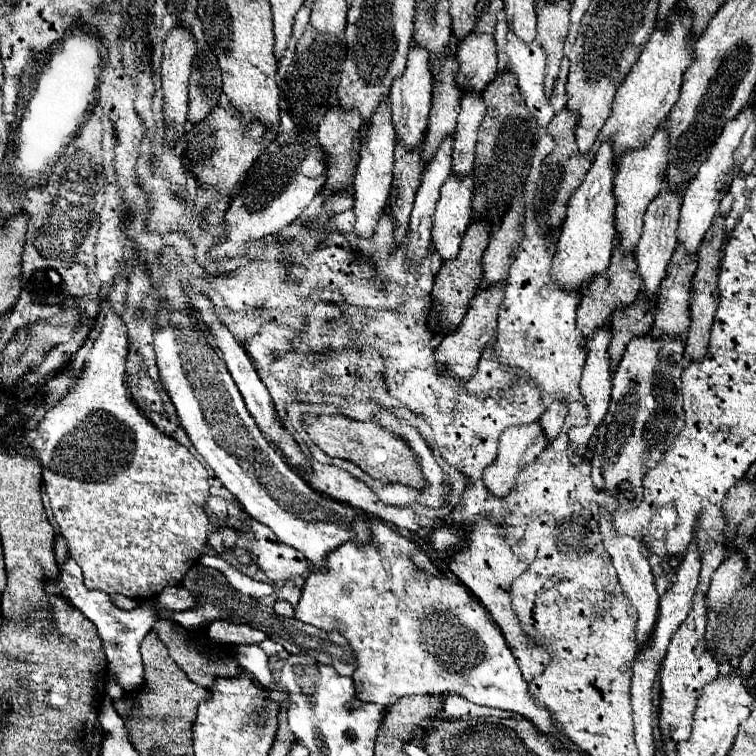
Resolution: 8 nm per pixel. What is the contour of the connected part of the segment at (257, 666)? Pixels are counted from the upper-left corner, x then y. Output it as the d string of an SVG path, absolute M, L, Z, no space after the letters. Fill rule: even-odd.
M238 645L232 649L234 653L234 659L240 667L244 667L246 671L254 673L258 681L262 681L262 685L270 691L270 681L272 681L272 675L268 671L268 655L258 647L258 645Z

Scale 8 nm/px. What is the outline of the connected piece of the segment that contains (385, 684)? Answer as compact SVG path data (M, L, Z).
M370 519L374 539L362 547L344 543L326 557L328 571L312 571L302 589L300 603L294 609L294 617L302 623L322 627L324 631L338 631L346 635L356 657L358 667L354 673L356 697L364 703L376 703L382 707L394 705L406 695L462 695L468 701L484 707L504 709L526 717L540 735L548 737L552 747L566 749L570 739L552 717L544 703L530 695L530 687L520 673L520 667L506 647L506 639L496 623L488 617L482 603L466 589L456 583L446 571L438 571L430 559L414 547L414 543L390 525Z

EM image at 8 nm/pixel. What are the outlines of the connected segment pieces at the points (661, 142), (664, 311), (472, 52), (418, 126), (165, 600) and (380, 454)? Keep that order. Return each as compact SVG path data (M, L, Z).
M662 125L658 131L648 139L644 147L628 151L620 157L618 175L614 181L614 197L616 197L616 231L620 235L620 245L626 253L634 251L638 243L638 235L642 233L642 219L650 205L650 201L658 195L662 185L662 175L666 175L666 131Z
M678 247L668 263L666 277L660 285L660 297L654 315L652 333L682 333L690 327L690 279L698 267L696 255L686 255Z
M490 1L478 13L474 31L462 39L456 49L460 71L458 83L466 91L482 91L498 73L496 69L496 41L494 41L494 27L496 15L504 9L502 1Z
M412 43L408 53L406 71L394 81L394 87L390 89L390 101L392 101L392 113L394 113L394 129L398 137L404 141L406 149L414 149L426 131L428 125L428 113L432 107L432 73L430 73L430 51L420 45Z
M68 559L64 563L58 565L60 573L56 579L46 581L46 591L52 595L62 595L68 599L68 603L72 603L72 607L78 607L78 611L82 611L86 615L86 619L90 619L96 627L98 633L104 641L104 651L106 651L106 659L108 659L108 671L116 677L116 681L124 687L124 691L134 691L138 687L144 685L144 673L142 673L142 657L140 657L140 643L146 637L146 633L154 627L154 619L156 619L156 611L160 607L168 607L170 611L182 611L182 609L190 609L190 607L198 607L198 601L194 599L194 595L190 595L190 591L186 587L166 587L156 601L144 601L142 607L136 607L132 611L122 611L116 609L110 603L110 597L102 591L94 591L88 589L82 583L82 569L76 565L74 559Z
M306 413L304 415L304 429L312 443L316 443L326 455L330 457L340 457L356 463L362 471L366 471L370 477L382 481L384 485L388 483L400 483L416 491L424 491L428 487L420 463L410 451L410 445L406 443L404 437L396 435L388 427L384 427L378 419L368 419L368 421L356 421L344 415L316 415L316 413Z

